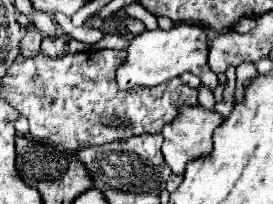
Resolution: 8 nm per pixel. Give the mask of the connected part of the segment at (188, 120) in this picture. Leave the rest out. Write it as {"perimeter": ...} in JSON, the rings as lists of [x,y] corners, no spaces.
{"perimeter":[[[198,105],[198,107],[186,107],[176,117],[176,123],[168,123],[164,127],[164,131],[162,131],[162,135],[164,135],[162,153],[164,153],[166,165],[172,169],[172,173],[184,175],[188,161],[212,155],[212,133],[220,123],[222,123],[222,117],[218,111],[206,111]]]}

